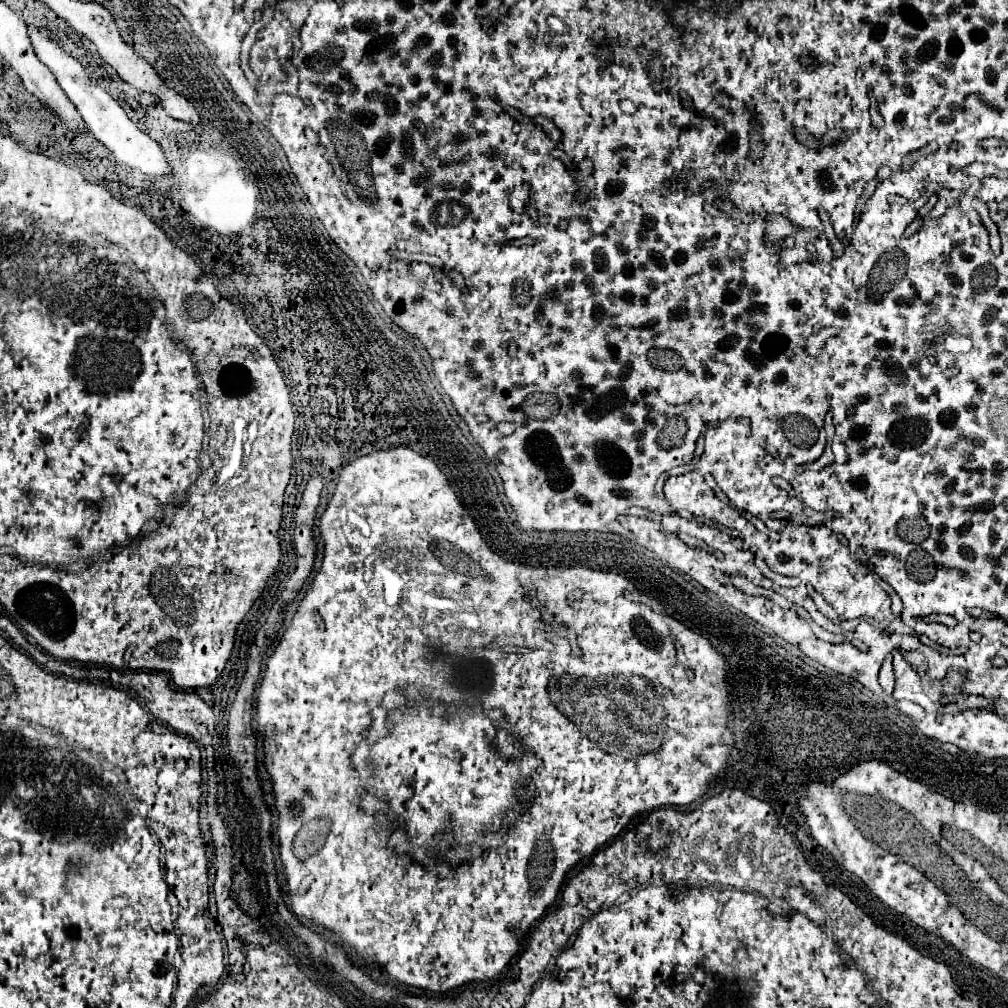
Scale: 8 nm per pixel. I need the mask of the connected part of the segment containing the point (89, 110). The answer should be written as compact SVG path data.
M27 24L27 32L29 32L29 38L31 38L31 44L33 44L33 50L37 54L37 58L53 72L53 76L57 78L57 84L63 88L63 92L67 94L67 98L73 102L73 106L77 108L77 112L81 114L85 126L93 132L93 136L105 144L113 156L123 162L123 164L133 164L137 166L143 174L151 174L151 176L169 176L171 174L171 168L165 160L165 154L161 152L159 144L153 142L147 134L143 134L133 122L131 118L125 114L123 106L113 100L103 88L99 88L87 74L87 70L57 42L57 40L51 40L47 38L37 26L33 24Z

